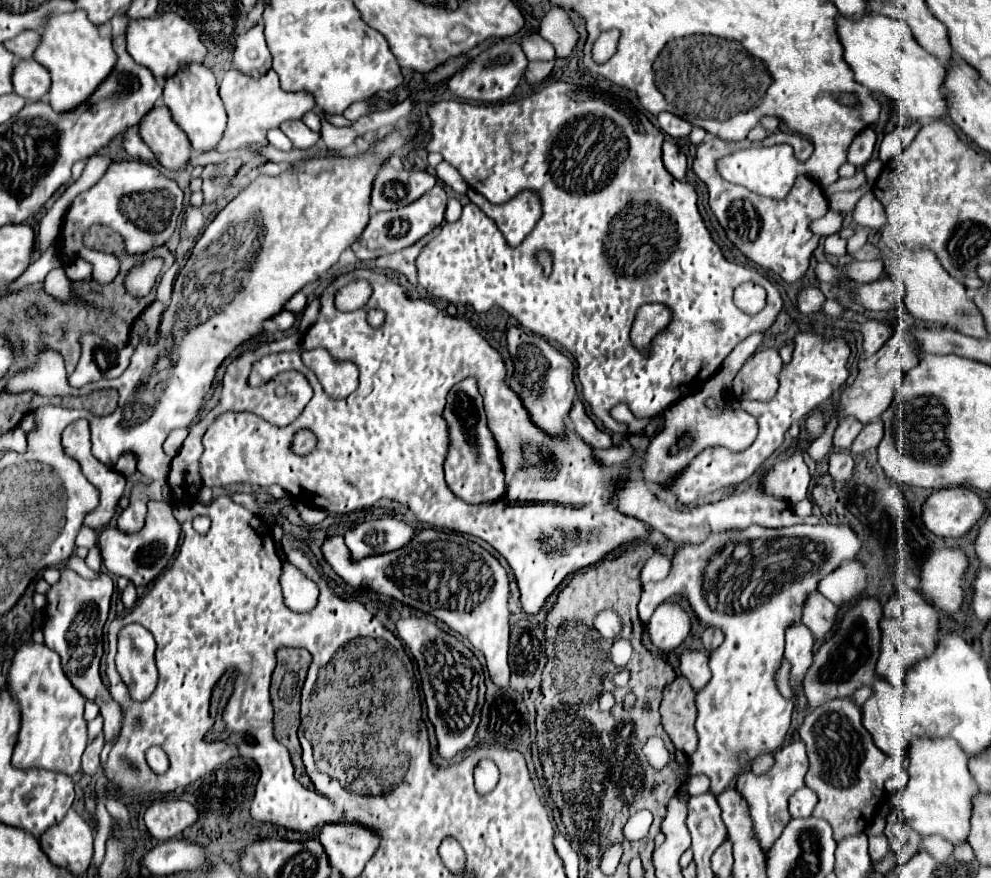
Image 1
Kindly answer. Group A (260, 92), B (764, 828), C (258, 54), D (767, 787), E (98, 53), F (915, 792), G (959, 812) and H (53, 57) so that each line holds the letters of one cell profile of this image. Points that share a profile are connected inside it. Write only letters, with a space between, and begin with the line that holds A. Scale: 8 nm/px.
A
B D
C
E H
F G

